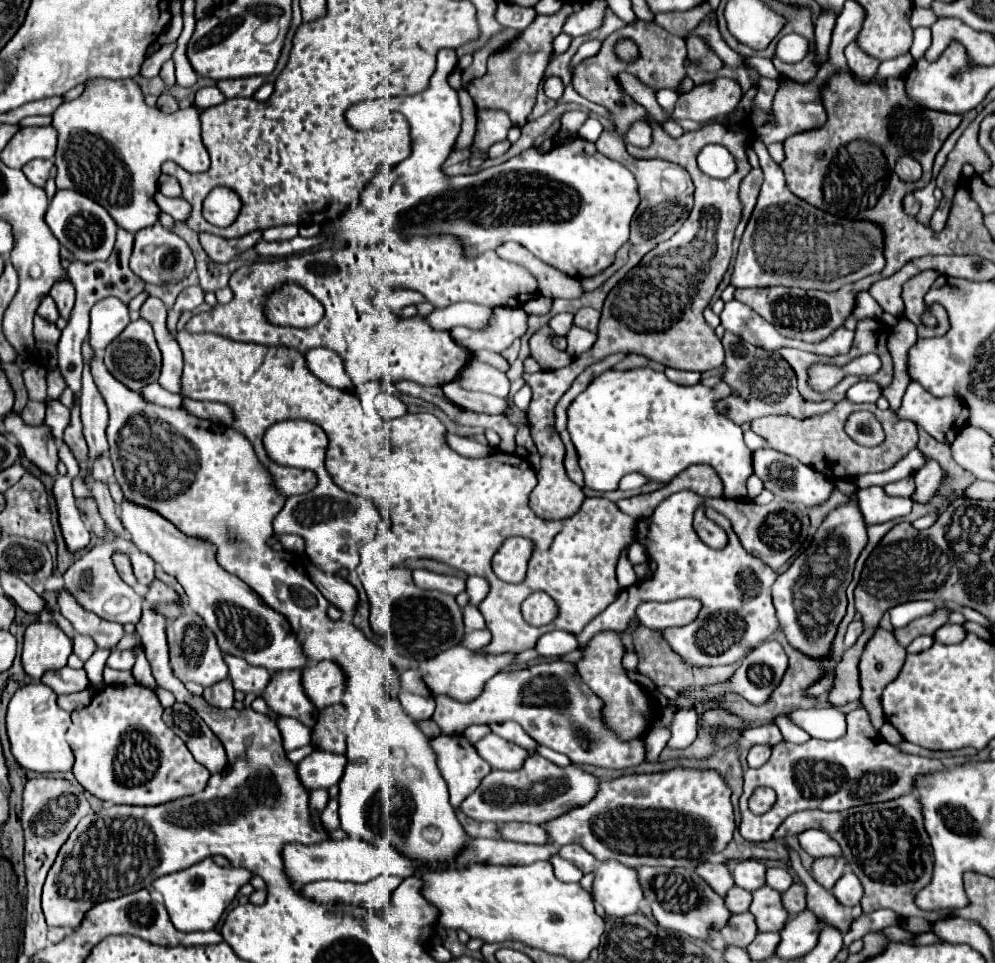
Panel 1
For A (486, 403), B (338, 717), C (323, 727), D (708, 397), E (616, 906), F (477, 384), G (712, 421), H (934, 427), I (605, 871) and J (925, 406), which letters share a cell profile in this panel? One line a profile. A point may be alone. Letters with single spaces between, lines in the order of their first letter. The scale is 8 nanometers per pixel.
A
B C
D G
E I
F
H J

